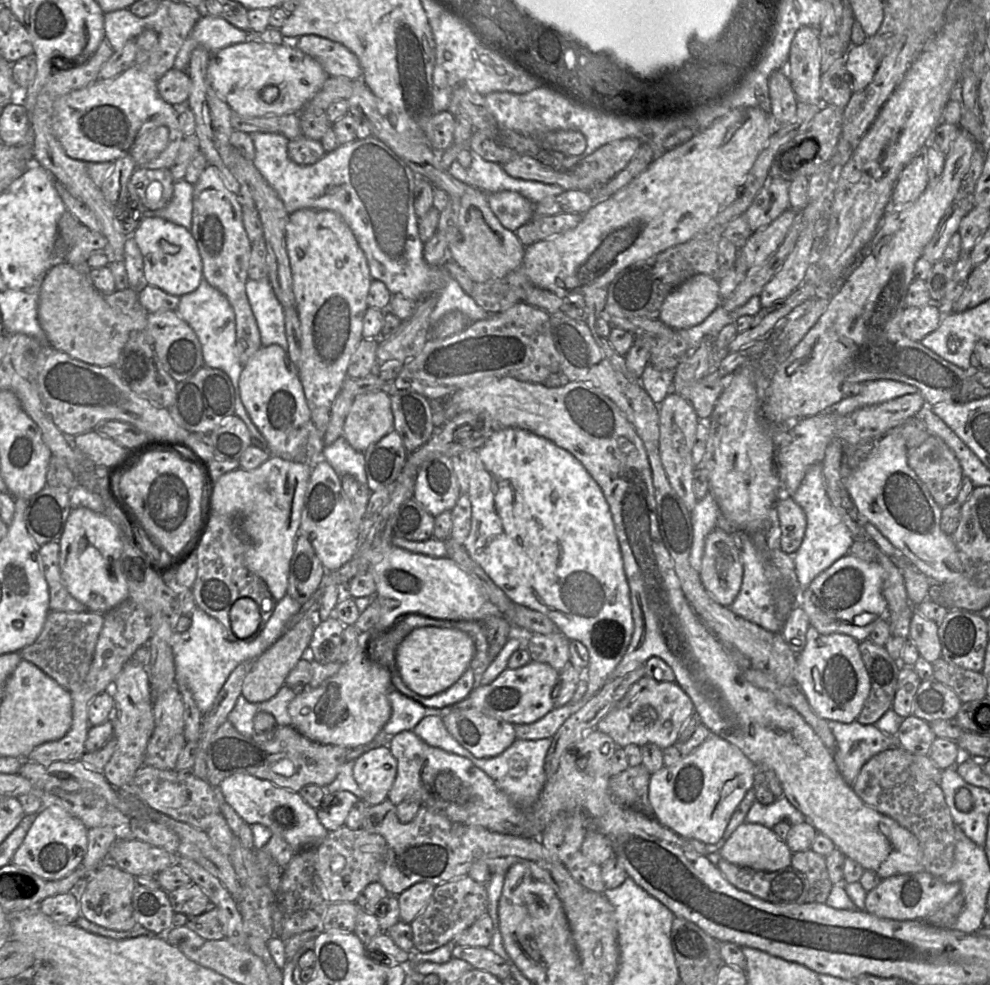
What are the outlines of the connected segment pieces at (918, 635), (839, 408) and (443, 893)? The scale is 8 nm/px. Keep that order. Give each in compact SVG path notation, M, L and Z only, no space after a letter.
M916 611L911 618L908 638L913 641L920 656L931 664L941 657L938 624Z
M880 379L864 383L862 392L851 398L843 398L840 402L830 406L829 411L839 415L847 415L853 411L875 404L880 404L918 392L915 386L889 380Z
M469 875L443 882L420 912L410 923L413 932L414 951L431 952L453 940L471 926L483 914L488 913L488 895L486 884L481 884Z

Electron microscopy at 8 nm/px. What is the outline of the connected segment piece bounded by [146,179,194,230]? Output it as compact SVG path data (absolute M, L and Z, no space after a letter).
M184 179L175 181L173 197L169 204L162 209L146 212L146 218L160 217L191 230L193 193L194 185Z

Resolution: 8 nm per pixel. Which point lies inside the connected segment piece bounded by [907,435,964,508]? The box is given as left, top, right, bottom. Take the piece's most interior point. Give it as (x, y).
(935, 464)

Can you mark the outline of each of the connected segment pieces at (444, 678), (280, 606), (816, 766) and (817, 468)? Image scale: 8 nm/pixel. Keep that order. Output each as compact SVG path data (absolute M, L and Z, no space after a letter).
M421 627L397 646L395 661L404 684L421 696L433 696L455 684L470 667L475 644L469 634L454 628Z
M288 594L275 607L263 631L252 641L230 641L225 628L215 618L196 607L190 615L191 625L186 632L173 632L171 646L174 655L175 681L186 680L196 705L204 715L214 701L231 672L246 660L257 659L266 652L287 630L287 622L296 614L301 604Z
M494 377L476 386L457 390L446 399L429 401L435 430L462 413L470 413L478 418L474 425L475 436L484 436L486 440L505 428L528 430L570 452L601 488L609 505L622 553L634 626L627 651L610 679L644 666L651 657L661 658L672 668L675 682L691 698L700 723L712 734L738 747L757 769L773 770L781 782L783 795L815 827L817 833L828 837L845 857L858 862L865 870L875 872L880 879L924 871L922 850L916 836L858 797L852 785L839 772L833 752L824 746L812 727L795 709L779 703L770 693L750 683L725 647L693 611L683 594L673 560L660 535L651 467L643 441L611 399L584 382L547 387L543 383Z
M822 462L815 463L808 469L802 483L793 494L792 498L803 509L807 519L805 535L800 547L794 554L788 554L792 557L792 559L794 558L795 572L798 584L801 589L804 589L809 586L809 584L816 576L828 569L839 558L847 555L850 551L851 545L854 542L854 539L849 529L842 522L837 511L832 506L831 501L827 495Z

